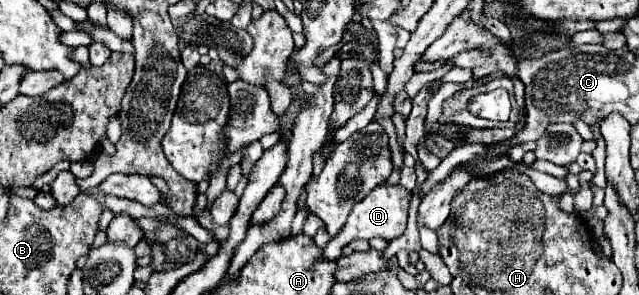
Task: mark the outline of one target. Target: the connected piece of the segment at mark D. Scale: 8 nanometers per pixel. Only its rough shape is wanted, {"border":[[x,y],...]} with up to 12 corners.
{"border":[[377,185],[353,205],[325,247],[339,259],[355,239],[401,237],[409,201],[401,185]]}

